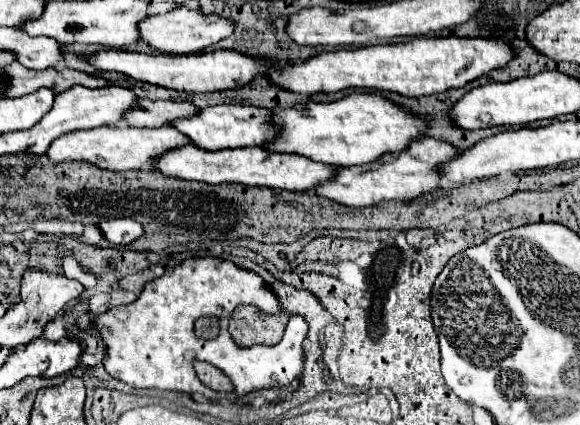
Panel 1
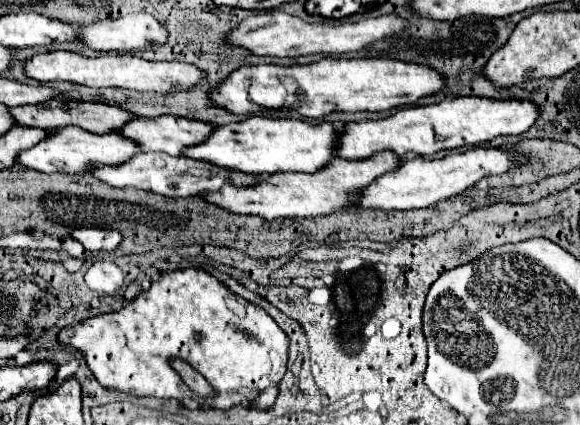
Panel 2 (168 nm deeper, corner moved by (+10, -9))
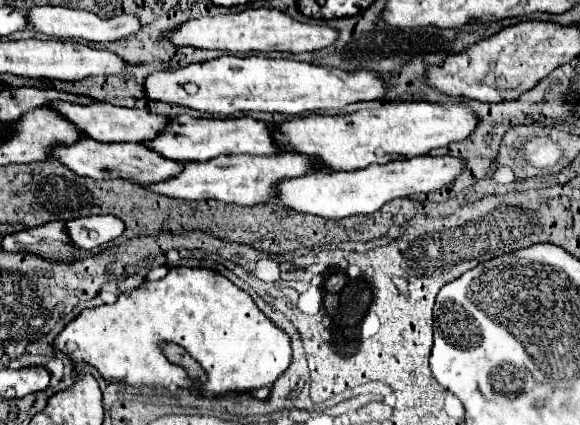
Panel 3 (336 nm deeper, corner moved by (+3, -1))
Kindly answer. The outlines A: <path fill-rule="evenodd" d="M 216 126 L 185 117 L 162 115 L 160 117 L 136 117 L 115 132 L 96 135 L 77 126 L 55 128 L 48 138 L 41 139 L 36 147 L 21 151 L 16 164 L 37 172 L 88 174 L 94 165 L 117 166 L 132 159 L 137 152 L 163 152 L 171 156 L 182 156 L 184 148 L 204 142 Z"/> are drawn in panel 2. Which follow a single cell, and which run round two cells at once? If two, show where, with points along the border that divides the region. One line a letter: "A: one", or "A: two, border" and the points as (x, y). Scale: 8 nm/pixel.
A: two, border (113, 132), (131, 139), (140, 151)

